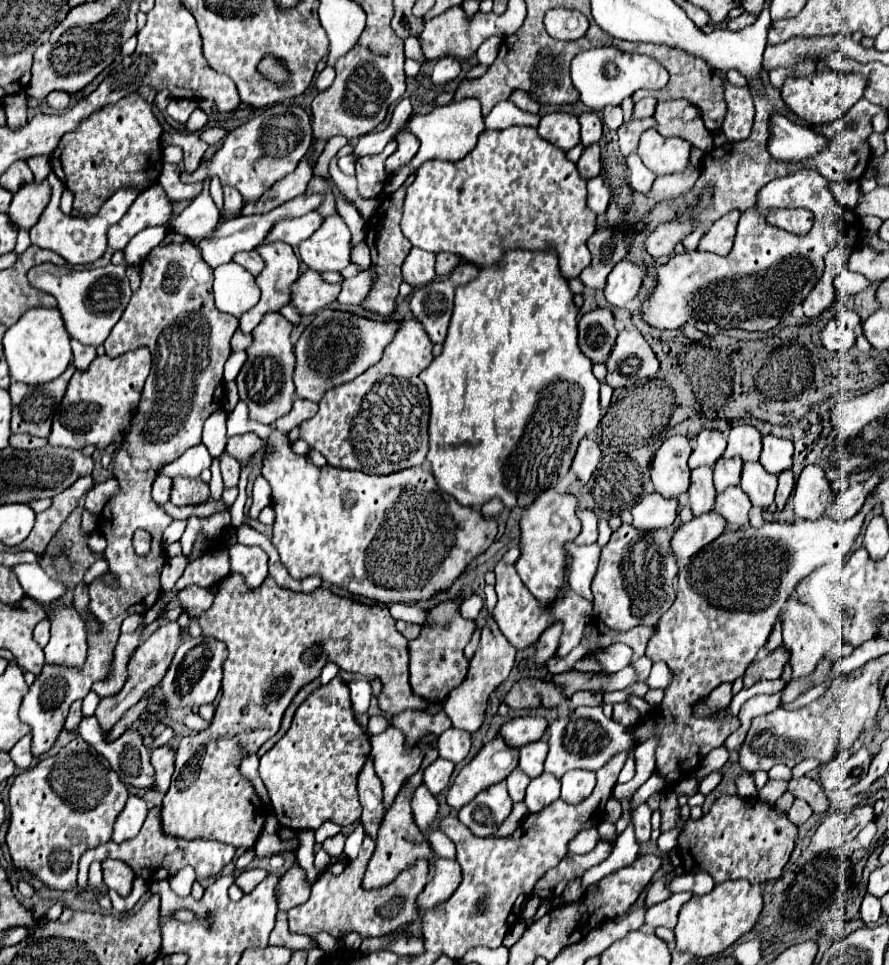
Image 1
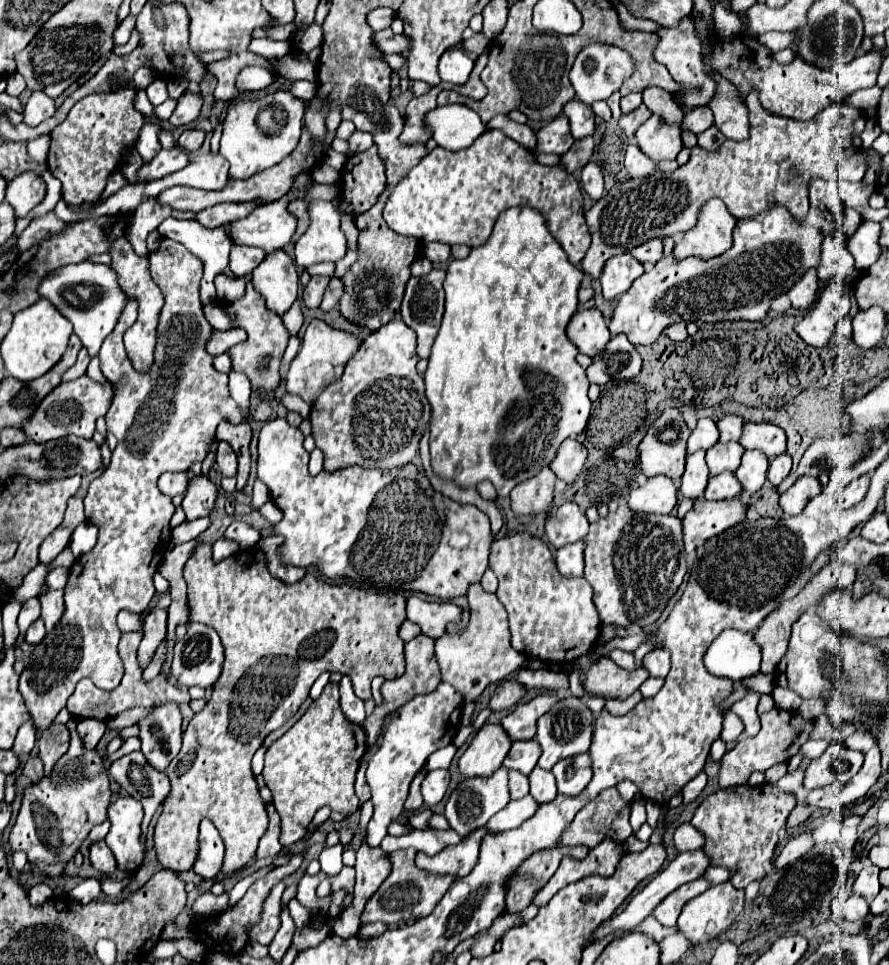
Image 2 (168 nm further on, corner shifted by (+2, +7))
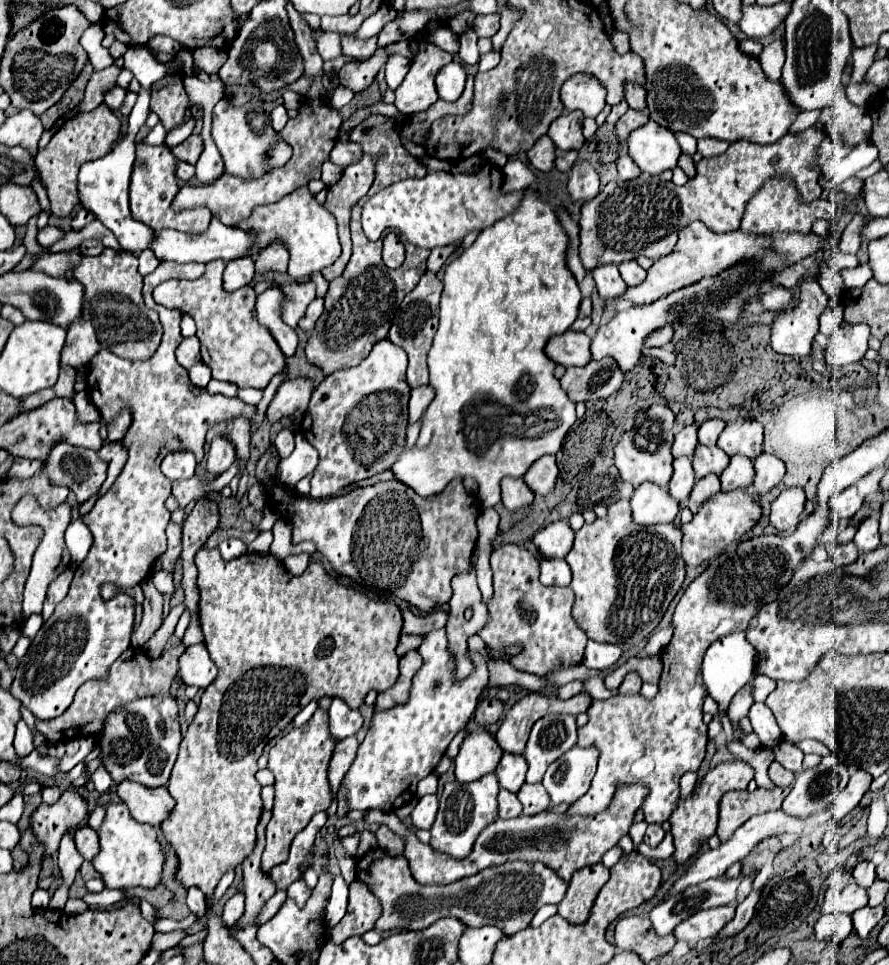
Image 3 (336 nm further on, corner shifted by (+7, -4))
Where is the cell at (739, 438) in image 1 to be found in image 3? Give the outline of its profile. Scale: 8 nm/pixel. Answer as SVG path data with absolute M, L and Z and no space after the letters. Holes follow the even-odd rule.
M705 420L699 426L699 444L715 446L717 444L717 436L721 434L721 428L725 428L723 420Z

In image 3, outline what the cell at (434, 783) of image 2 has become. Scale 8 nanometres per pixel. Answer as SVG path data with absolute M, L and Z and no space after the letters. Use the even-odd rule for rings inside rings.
M423 796L423 798L417 802L415 810L411 812L411 824L413 824L415 828L429 830L431 824L433 824L433 820L435 820L437 806L439 806L437 796Z

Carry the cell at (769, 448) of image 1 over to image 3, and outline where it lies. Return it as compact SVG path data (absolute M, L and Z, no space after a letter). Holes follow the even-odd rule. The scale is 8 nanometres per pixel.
M749 418L727 422L725 430L719 434L717 446L729 456L743 454L755 460L755 456L759 456L763 450L763 426L757 420Z

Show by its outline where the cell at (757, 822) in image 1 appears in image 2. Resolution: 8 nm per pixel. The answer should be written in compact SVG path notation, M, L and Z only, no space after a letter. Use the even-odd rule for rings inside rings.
M740 785L726 787L706 797L692 817L692 825L704 835L704 853L710 857L710 865L730 869L730 883L744 889L750 881L766 877L764 865L774 859L778 847L778 833L786 827L786 819L796 805L796 797L780 791L776 785Z

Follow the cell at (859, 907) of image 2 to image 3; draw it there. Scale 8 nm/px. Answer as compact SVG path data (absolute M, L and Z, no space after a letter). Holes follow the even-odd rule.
M829 914L821 916L815 924L815 938L827 940L827 942L841 942L853 932L851 916L845 914Z

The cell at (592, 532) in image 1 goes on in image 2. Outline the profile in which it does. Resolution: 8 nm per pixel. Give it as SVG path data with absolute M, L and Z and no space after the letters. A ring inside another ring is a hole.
M564 503L554 511L554 517L546 521L548 543L556 549L566 543L584 539L588 535L588 529L590 529L590 521L576 503Z

